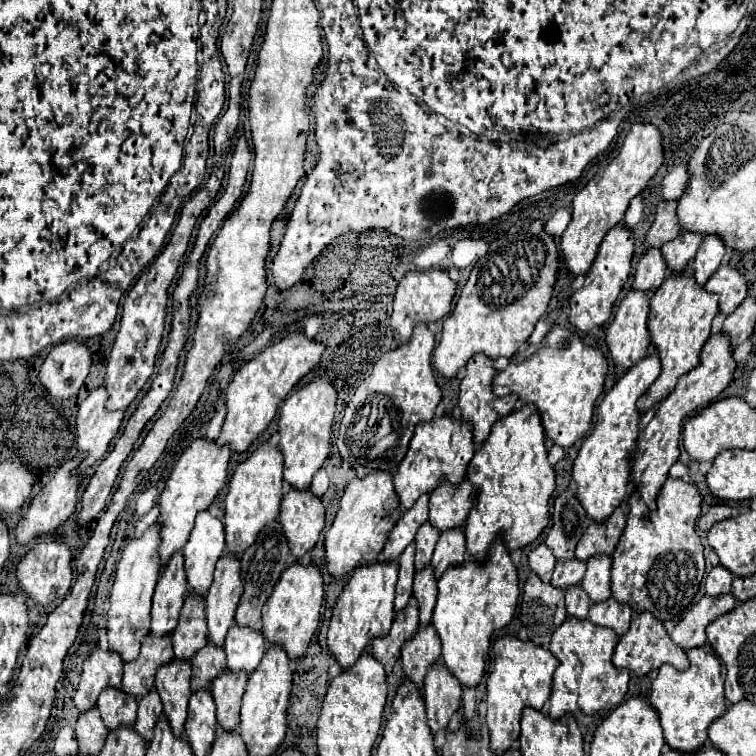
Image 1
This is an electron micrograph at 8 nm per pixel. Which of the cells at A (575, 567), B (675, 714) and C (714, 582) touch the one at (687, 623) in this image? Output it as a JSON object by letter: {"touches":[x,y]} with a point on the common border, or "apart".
{"A":"apart","B":{"touches":[696,646]},"C":{"touches":[718,596]}}

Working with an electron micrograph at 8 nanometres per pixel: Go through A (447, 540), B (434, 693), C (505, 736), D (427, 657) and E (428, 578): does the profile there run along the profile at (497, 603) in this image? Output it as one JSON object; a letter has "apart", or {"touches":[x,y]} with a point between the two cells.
{"A":{"touches":[451,567]},"B":{"touches":[451,673]},"C":{"touches":[491,648]},"D":{"touches":[439,639]},"E":{"touches":[435,601]}}

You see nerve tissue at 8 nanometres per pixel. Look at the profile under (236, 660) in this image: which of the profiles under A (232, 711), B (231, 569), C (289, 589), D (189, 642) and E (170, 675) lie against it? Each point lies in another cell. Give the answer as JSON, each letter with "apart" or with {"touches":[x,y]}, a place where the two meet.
{"A":{"touches":[236,672]},"B":{"touches":[226,634]},"C":{"touches":[263,637]},"D":"apart","E":"apart"}

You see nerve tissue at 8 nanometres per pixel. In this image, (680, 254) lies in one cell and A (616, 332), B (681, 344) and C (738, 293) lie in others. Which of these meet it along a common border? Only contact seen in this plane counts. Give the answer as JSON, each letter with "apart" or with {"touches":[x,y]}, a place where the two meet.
{"A":"apart","B":{"touches":[680,272]},"C":"apart"}

